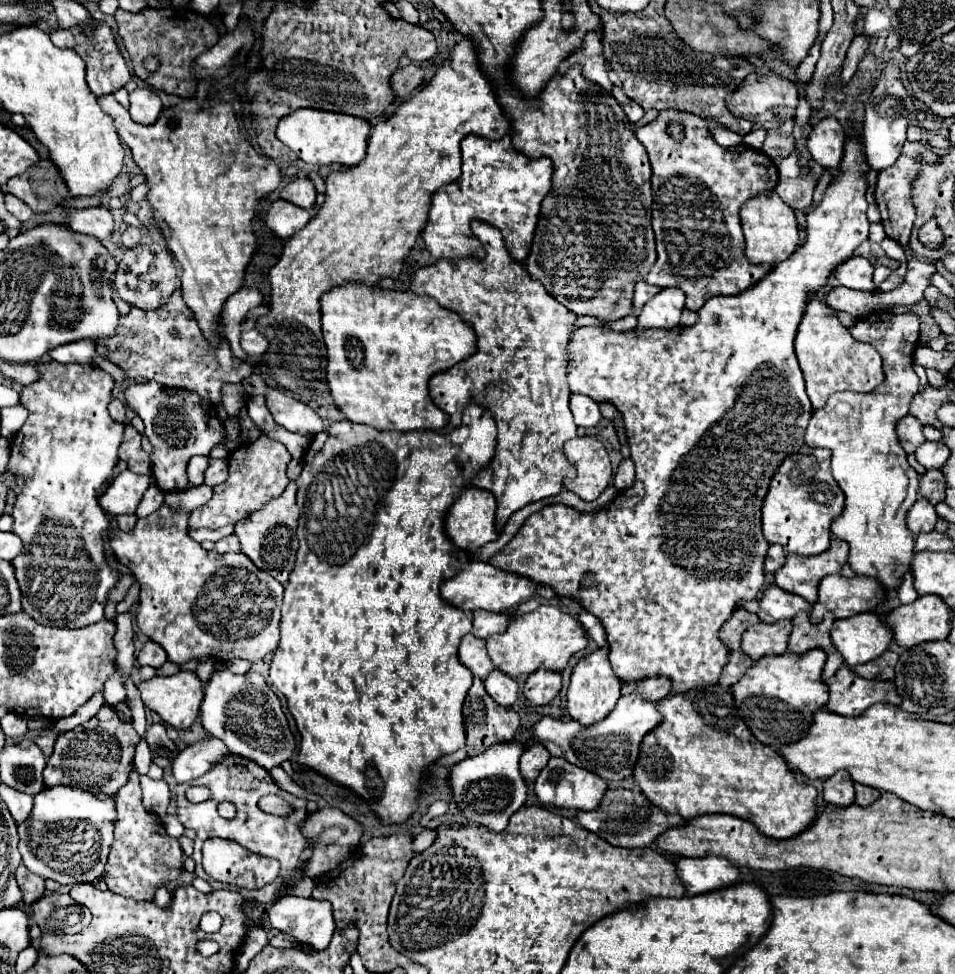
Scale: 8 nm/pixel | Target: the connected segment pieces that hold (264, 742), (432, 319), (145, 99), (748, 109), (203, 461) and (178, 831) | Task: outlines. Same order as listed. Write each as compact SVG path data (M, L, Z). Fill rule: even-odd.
M229 668L215 670L213 678L205 686L201 722L211 736L221 738L227 744L231 754L239 754L263 766L265 770L281 766L295 752L295 738L281 710L281 702L271 692L265 678L257 672L245 672L237 676L229 672Z
M345 282L341 286L331 288L329 292L325 292L321 296L319 304L321 304L321 316L323 316L323 338L325 338L325 344L327 344L327 360L329 360L329 364L327 364L327 384L329 384L331 396L335 400L335 406L345 414L347 420L357 422L357 424L367 424L367 426L373 426L377 430L399 430L399 432L441 430L447 424L447 414L439 406L435 406L435 402L431 402L427 384L429 384L429 378L435 372L451 368L453 364L457 364L459 360L471 356L477 350L477 346L475 346L477 338L475 338L475 332L471 330L471 324L461 320L461 316L455 314L453 310L447 310L447 308L439 306L429 296L419 296L411 290L407 290L407 292L385 290L385 288L377 288L377 286L367 286L367 284L361 284L361 282Z
M135 90L129 94L129 100L131 100L131 108L129 108L129 114L135 122L139 124L153 124L157 122L161 110L163 110L163 104L161 104L161 98L151 92L151 90Z
M751 74L743 80L743 84L727 98L727 108L745 120L759 122L761 126L781 126L787 120L795 118L795 110L799 104L799 94L793 82L779 76L759 76Z
M195 456L195 460L189 462L189 480L199 486L203 484L203 472L209 466L209 456Z
M167 816L165 818L165 830L167 830L167 834L169 836L173 836L175 840L179 840L181 836L183 836L183 826L181 826L181 822L175 818L175 816Z

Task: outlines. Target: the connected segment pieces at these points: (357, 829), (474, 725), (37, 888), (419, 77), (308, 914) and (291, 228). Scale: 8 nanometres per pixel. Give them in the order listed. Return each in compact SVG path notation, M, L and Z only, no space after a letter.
M323 806L315 814L307 816L307 820L303 822L303 834L313 844L313 856L307 862L305 874L315 880L315 878L321 878L327 870L333 870L341 862L345 862L345 858L349 858L355 852L355 848L359 846L361 834L363 834L363 826L361 826L361 822L343 814L339 808Z
M473 678L473 686L467 692L465 704L463 704L463 718L465 718L465 734L467 734L467 756L475 756L483 750L487 750L493 744L499 742L509 742L517 728L519 728L519 716L517 712L513 712L511 708L503 708L499 706L485 690L483 680L481 678Z
M19 866L17 872L15 872L15 878L17 878L17 884L23 892L23 902L27 906L31 906L33 902L37 902L43 894L45 894L45 878L33 874L27 870L27 866Z
M407 64L401 66L393 76L391 76L391 90L395 96L407 96L413 92L419 84L423 82L423 70L417 64Z
M289 894L275 900L269 912L269 920L273 928L317 950L329 946L335 930L329 902L315 898L299 898Z
M281 198L271 204L271 210L265 216L265 224L271 228L271 232L283 240L295 234L295 230L301 230L309 220L311 220L311 214L307 210L291 202L285 202Z

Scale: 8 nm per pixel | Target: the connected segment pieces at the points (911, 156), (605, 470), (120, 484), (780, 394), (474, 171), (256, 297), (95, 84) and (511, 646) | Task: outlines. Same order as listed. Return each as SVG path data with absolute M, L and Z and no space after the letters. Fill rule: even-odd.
M905 142L905 148L901 152L901 156L897 158L895 166L889 166L887 170L879 170L877 176L877 188L875 188L875 200L879 210L883 210L883 204L887 206L887 220L883 218L883 226L889 238L897 240L901 246L909 244L909 234L915 222L915 206L911 204L911 186L915 182L915 178L919 176L919 170L923 170L923 166L935 166L935 162L939 162L939 156L935 152L931 152L929 148L925 148L921 142Z
M577 436L565 444L565 456L577 470L577 478L563 482L563 488L591 502L611 482L611 460L605 446L591 436Z
M125 470L109 484L105 494L99 498L99 504L107 514L113 516L135 514L149 486L151 486L151 476Z
M849 136L845 144L845 156L841 162L841 178L837 178L833 184L829 184L821 204L807 214L807 240L795 250L795 254L775 266L767 276L763 276L757 284L747 288L741 294L735 296L715 296L709 298L707 304L699 310L699 320L695 326L677 326L671 330L633 330L633 332L613 332L611 328L577 328L573 332L573 338L569 342L573 362L569 368L569 388L573 394L585 394L593 398L595 402L613 402L617 410L621 412L629 436L629 450L631 450L631 460L635 462L635 482L631 488L619 492L625 500L611 500L603 510L597 512L579 512L571 506L565 504L551 504L545 506L543 510L531 514L525 520L525 526L521 526L521 532L517 532L511 542L491 558L493 566L499 566L503 570L511 570L515 574L527 576L537 584L551 586L557 596L565 596L571 600L577 600L587 612L595 614L601 624L605 626L607 642L609 642L609 660L619 676L621 682L639 682L651 676L667 676L671 680L671 692L687 692L691 688L699 686L709 686L715 684L721 676L723 666L727 664L727 658L731 656L729 648L721 642L719 632L721 626L731 618L731 614L737 610L737 606L755 600L765 584L765 572L763 572L763 560L769 550L769 542L765 540L761 532L761 508L763 500L769 490L769 482L775 474L775 470L781 466L781 462L791 456L795 450L799 450L805 442L805 428L809 424L809 418L813 414L813 406L805 394L805 380L803 372L799 370L799 362L795 358L795 334L799 328L799 322L805 314L807 302L813 294L819 294L829 276L833 274L835 266L843 264L855 248L867 240L869 236L869 220L865 216L867 212L867 200L865 200L865 190L867 190L867 180L863 178L867 170L865 162L865 150L863 144L855 138ZM585 572L593 572L597 578L595 588L581 588L579 580Z
M467 136L461 142L461 157L463 176L461 180L455 181L457 190L451 192L453 188L443 188L443 192L437 192L437 198L431 198L429 222L423 230L423 240L425 240L427 250L435 258L463 258L469 254L479 256L481 244L469 230L469 222L477 218L477 220L497 226L503 232L505 246L511 252L511 256L515 260L525 260L531 248L541 200L551 190L553 162L545 158L539 158L539 160L527 158L525 154L517 152L511 146L509 136L501 140L485 140L479 136ZM455 234L457 236L461 234L463 240L467 240L473 246L455 246Z
M241 288L241 290L237 290L235 294L231 294L231 296L225 300L225 304L223 304L223 312L221 312L221 316L219 316L219 326L221 326L223 336L229 340L231 352L233 352L237 358L241 358L241 360L245 360L247 354L245 354L245 352L241 350L241 346L239 346L239 336L241 336L239 324L241 324L241 320L245 318L245 314L247 314L251 308L259 306L261 302L263 302L263 298L261 298L261 294L259 294L257 290L253 290L253 288Z
M95 22L95 32L93 36L85 36L83 30L61 30L57 28L53 34L51 34L51 40L55 46L61 46L61 48L71 48L75 52L79 52L87 64L87 84L91 88L91 92L95 96L103 96L103 94L113 94L117 92L119 88L123 88L129 80L131 80L131 72L127 68L127 62L125 58L121 56L117 44L115 44L115 38L113 38L113 32L107 24L101 24L101 22Z
M545 604L529 614L513 618L507 632L491 636L487 640L487 650L495 668L509 674L511 678L517 678L519 674L533 674L537 668L561 672L567 666L569 658L585 646L587 638L581 622L561 608Z

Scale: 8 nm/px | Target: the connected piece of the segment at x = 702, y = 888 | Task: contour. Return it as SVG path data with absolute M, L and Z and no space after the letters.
M719 856L677 858L675 866L679 870L679 880L691 896L739 882L739 868Z

